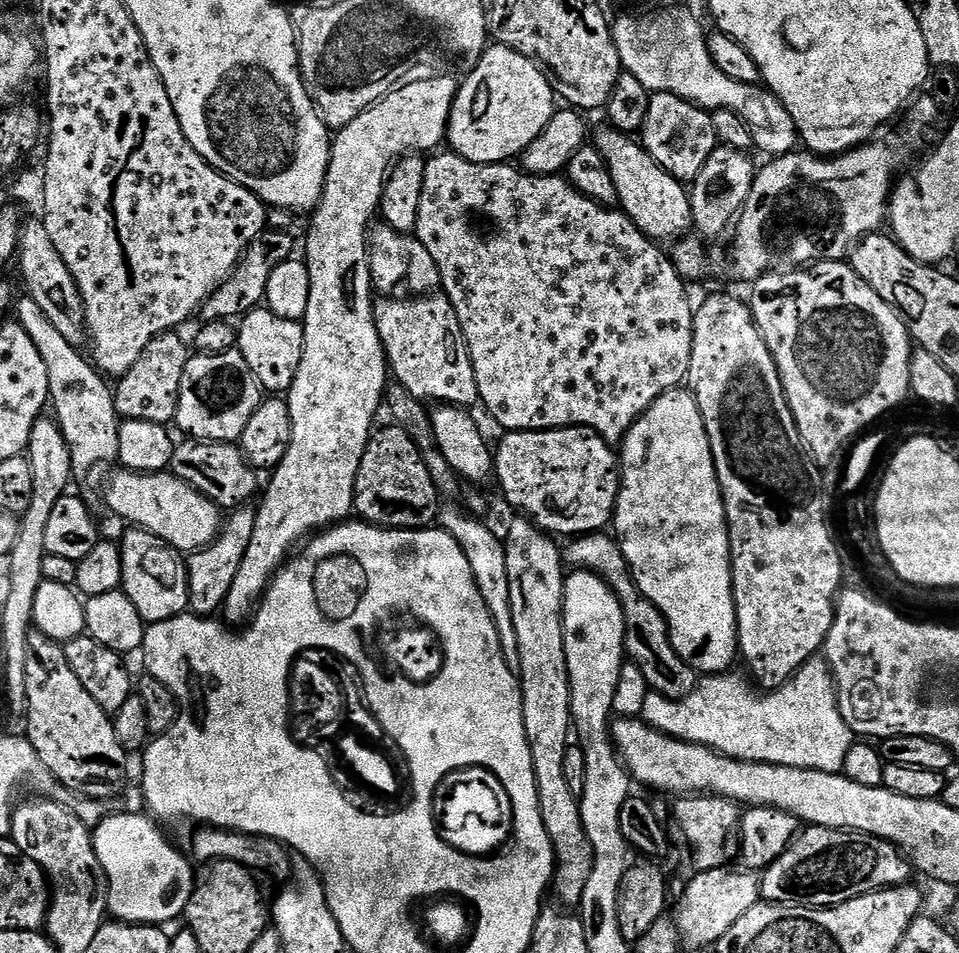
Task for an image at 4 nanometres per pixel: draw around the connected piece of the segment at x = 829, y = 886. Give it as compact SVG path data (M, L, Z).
M808 826L803 829L793 840L792 845L774 861L769 868L763 869L760 876L760 894L765 901L773 904L791 904L802 908L832 908L835 904L842 902L850 902L859 896L865 896L871 892L878 892L882 888L896 888L900 884L909 883L910 877L913 875L914 869L907 859L902 855L900 849L889 844L886 840L880 840L877 836L863 836L860 832L840 832L837 828L817 828L815 826Z

